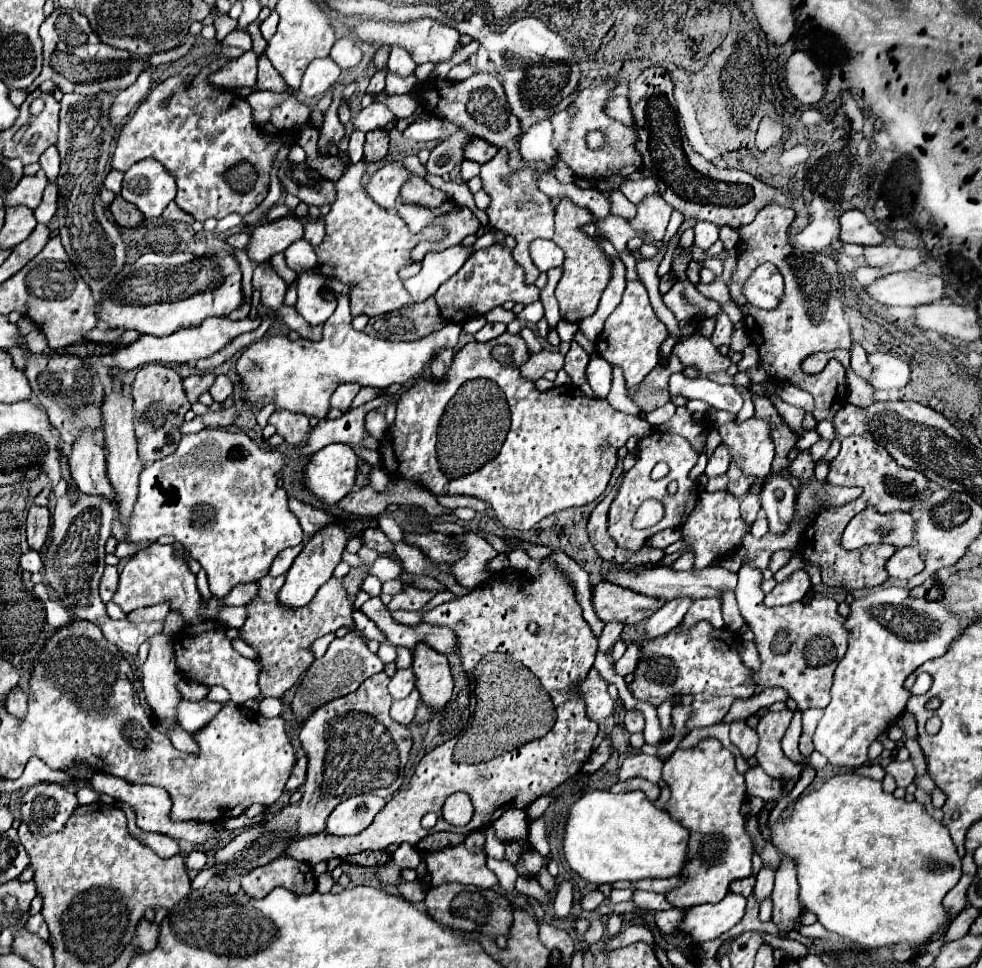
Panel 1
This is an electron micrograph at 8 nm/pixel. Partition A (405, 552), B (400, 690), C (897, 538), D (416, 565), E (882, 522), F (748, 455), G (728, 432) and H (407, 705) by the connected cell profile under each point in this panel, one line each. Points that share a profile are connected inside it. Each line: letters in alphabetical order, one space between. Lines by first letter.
A D
B
C E
F G
H

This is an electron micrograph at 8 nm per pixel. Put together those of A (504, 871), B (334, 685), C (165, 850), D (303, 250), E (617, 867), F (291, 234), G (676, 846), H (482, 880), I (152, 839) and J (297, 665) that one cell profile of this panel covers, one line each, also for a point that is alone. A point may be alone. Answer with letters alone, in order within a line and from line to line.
A
B
C I
D
E G
F
H
J

